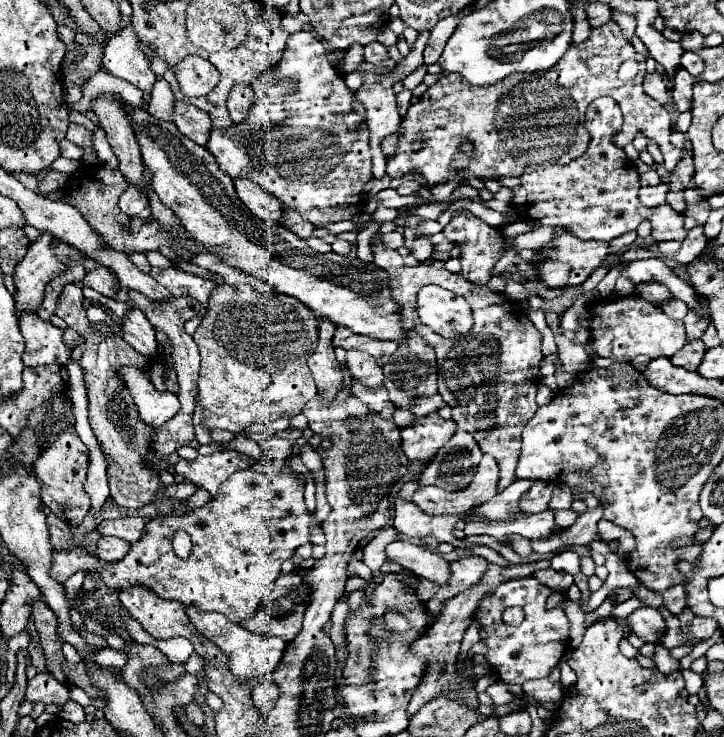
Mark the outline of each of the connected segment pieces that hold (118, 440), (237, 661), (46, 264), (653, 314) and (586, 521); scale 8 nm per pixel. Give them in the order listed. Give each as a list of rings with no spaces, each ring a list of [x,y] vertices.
[[[76,283],[64,285],[55,314],[68,323],[70,329],[78,331],[84,337],[86,351],[80,359],[80,365],[84,369],[84,381],[88,385],[88,401],[90,401],[88,415],[90,415],[90,425],[94,429],[94,435],[96,435],[102,451],[112,459],[108,465],[110,495],[118,505],[122,505],[126,509],[140,509],[140,507],[152,503],[160,489],[158,475],[152,469],[142,465],[146,443],[150,441],[152,431],[148,431],[148,427],[144,423],[140,423],[132,397],[122,387],[122,381],[116,377],[116,369],[122,365],[136,365],[136,367],[144,369],[146,365],[152,365],[152,359],[146,359],[144,355],[140,355],[126,341],[112,341],[112,339],[98,337],[90,327],[86,309],[82,307],[82,299],[84,299],[82,289]]]
[[[184,605],[184,609],[186,609],[186,615],[190,617],[190,621],[194,623],[194,627],[204,637],[214,641],[222,649],[222,653],[228,655],[228,665],[230,665],[232,675],[242,677],[242,679],[264,677],[264,675],[272,673],[276,669],[276,665],[280,663],[282,653],[286,649],[286,643],[282,639],[260,635],[260,633],[250,633],[242,625],[228,621],[224,615],[220,615],[216,611],[200,611],[198,607],[190,607],[190,605]]]
[[[40,231],[38,239],[28,247],[26,257],[16,267],[16,313],[36,311],[42,303],[46,283],[68,267],[68,259],[56,255],[56,243],[62,243],[56,235]]]
[[[638,295],[616,297],[612,301],[592,303],[592,325],[590,337],[594,339],[596,355],[608,357],[610,361],[630,361],[636,355],[648,357],[672,357],[686,345],[686,331],[682,321],[674,321],[664,315],[660,307],[644,301]]]
[[[602,505],[596,511],[586,511],[582,513],[574,525],[560,529],[558,533],[550,535],[550,539],[542,541],[531,541],[532,548],[536,553],[548,553],[556,551],[560,547],[570,547],[570,545],[588,545],[594,539],[598,539],[598,529],[596,523],[602,519]]]

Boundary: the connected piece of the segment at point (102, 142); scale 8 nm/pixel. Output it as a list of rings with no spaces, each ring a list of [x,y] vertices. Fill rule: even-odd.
[[[96,123],[94,127],[96,127],[96,129],[94,129],[94,133],[92,133],[92,143],[94,143],[94,149],[96,149],[98,157],[100,157],[100,163],[104,163],[104,165],[108,165],[108,167],[116,167],[118,161],[114,159],[114,153],[112,153],[112,149],[110,149],[108,141],[106,141],[106,133],[102,131],[100,123]]]

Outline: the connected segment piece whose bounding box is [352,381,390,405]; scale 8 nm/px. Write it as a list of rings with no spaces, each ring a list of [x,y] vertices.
[[[354,381],[354,385],[352,385],[352,393],[354,393],[360,401],[364,401],[364,403],[368,403],[368,405],[386,405],[386,403],[390,401],[384,387],[382,387],[382,389],[366,389],[366,387],[358,385],[356,381]]]

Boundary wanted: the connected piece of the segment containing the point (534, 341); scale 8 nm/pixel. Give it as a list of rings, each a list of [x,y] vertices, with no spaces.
[[[372,235],[372,255],[374,265],[382,267],[390,275],[390,287],[394,291],[394,301],[402,307],[402,317],[412,319],[414,291],[428,283],[440,285],[444,289],[469,300],[474,315],[474,327],[468,335],[460,339],[438,339],[432,341],[438,361],[438,393],[454,409],[452,419],[468,431],[470,435],[488,437],[494,443],[478,443],[480,449],[492,455],[500,467],[498,493],[502,493],[510,483],[516,481],[516,463],[520,455],[520,433],[522,427],[532,419],[538,405],[534,401],[538,387],[538,369],[542,361],[542,335],[518,307],[518,303],[503,293],[488,291],[487,286],[478,286],[456,273],[446,269],[434,269],[432,265],[406,267],[402,255],[388,245],[384,245],[384,235]]]

